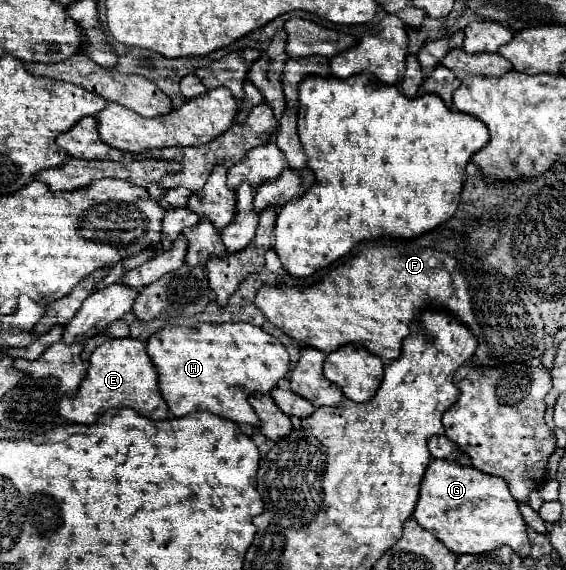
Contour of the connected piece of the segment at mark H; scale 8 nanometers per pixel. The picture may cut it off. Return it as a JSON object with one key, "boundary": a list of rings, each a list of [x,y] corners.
{"boundary":[[[198,323],[194,327],[166,325],[148,337],[146,351],[158,369],[160,393],[176,417],[184,417],[192,411],[208,411],[222,419],[230,419],[234,423],[250,423],[254,427],[258,427],[260,421],[250,407],[248,397],[254,393],[270,393],[276,387],[278,379],[286,377],[290,367],[286,347],[276,337],[248,323]]]}

